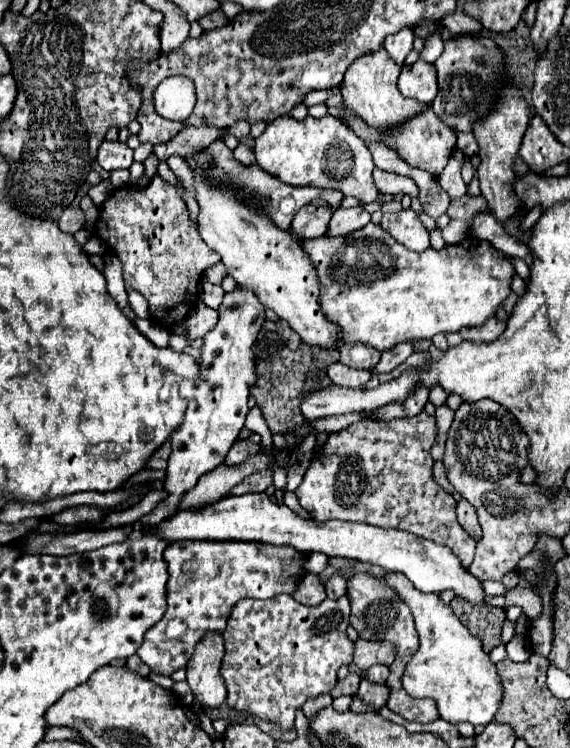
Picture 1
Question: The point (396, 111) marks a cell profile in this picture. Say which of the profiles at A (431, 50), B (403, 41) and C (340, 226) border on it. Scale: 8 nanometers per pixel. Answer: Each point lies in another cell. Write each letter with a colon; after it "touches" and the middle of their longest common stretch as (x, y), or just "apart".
A: apart
B: touches (390, 56)
C: apart

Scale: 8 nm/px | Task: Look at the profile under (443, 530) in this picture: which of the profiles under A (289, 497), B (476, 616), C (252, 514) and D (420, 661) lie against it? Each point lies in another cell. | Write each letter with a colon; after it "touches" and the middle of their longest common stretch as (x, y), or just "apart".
A: touches (301, 506)
B: apart
C: touches (398, 529)
D: apart

